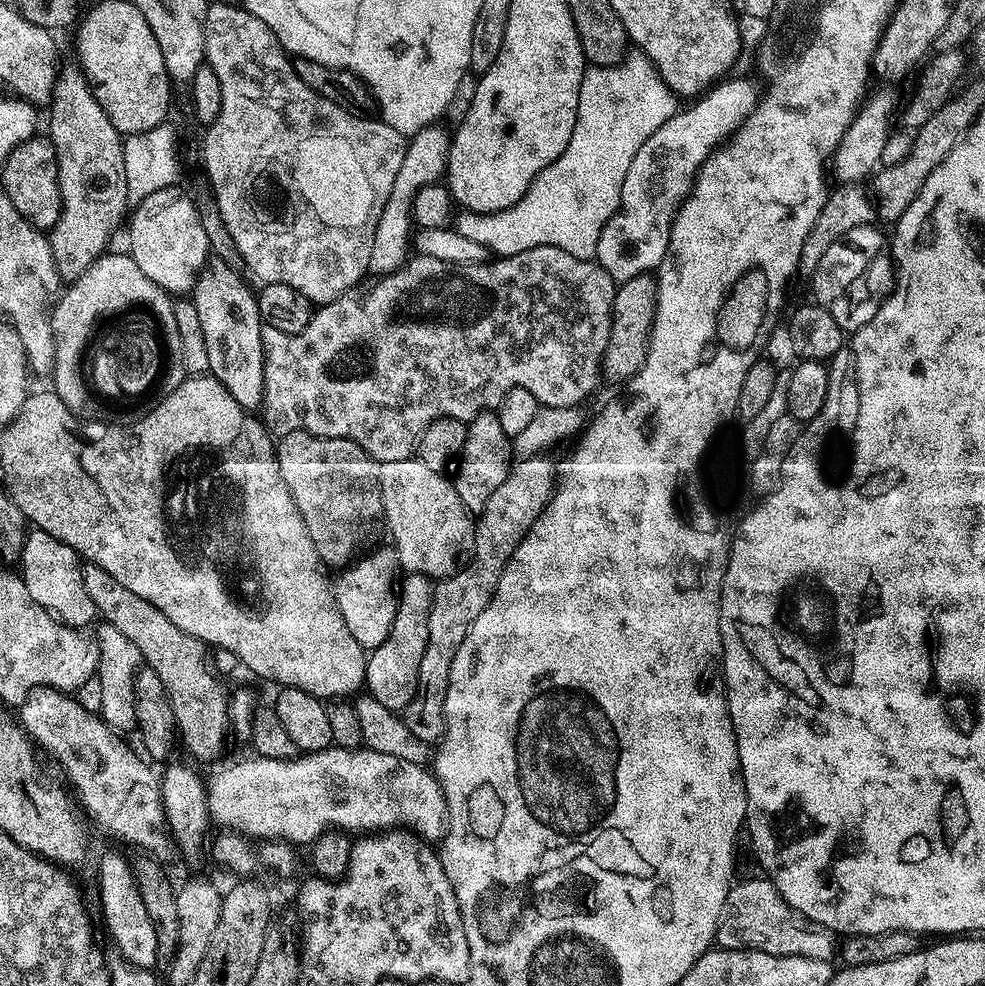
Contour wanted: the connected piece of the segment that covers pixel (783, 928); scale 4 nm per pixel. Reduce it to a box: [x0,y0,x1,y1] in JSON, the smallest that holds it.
[715,879,838,961]

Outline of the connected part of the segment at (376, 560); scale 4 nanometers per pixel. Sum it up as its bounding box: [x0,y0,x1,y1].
[334,547,398,650]

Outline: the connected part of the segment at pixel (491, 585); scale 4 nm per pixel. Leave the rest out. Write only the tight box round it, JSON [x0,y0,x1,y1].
[402,455,554,743]

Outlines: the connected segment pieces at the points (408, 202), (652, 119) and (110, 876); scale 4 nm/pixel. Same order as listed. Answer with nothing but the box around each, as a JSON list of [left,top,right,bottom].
[[369,127,452,273],[467,54,678,260],[100,852,158,969]]

